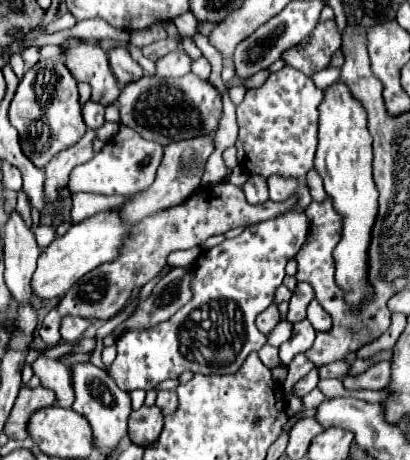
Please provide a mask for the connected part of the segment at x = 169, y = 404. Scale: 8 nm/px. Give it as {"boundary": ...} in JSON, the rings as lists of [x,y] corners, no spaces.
{"boundary":[[[160,391],[158,399],[156,399],[156,407],[160,407],[162,415],[168,415],[168,413],[176,411],[176,407],[178,407],[176,391]]]}

